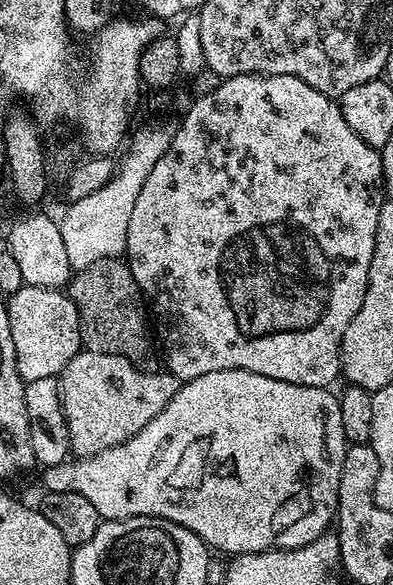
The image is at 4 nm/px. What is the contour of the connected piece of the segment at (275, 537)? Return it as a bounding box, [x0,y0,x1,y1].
[42,371,349,557]

